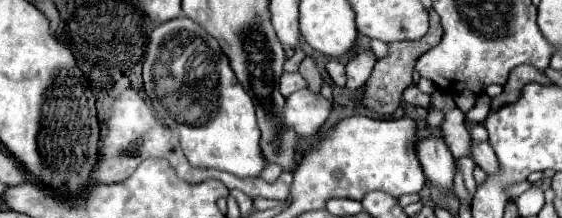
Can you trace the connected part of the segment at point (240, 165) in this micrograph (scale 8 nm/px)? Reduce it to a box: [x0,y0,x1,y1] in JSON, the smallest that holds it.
[143,17,263,177]

